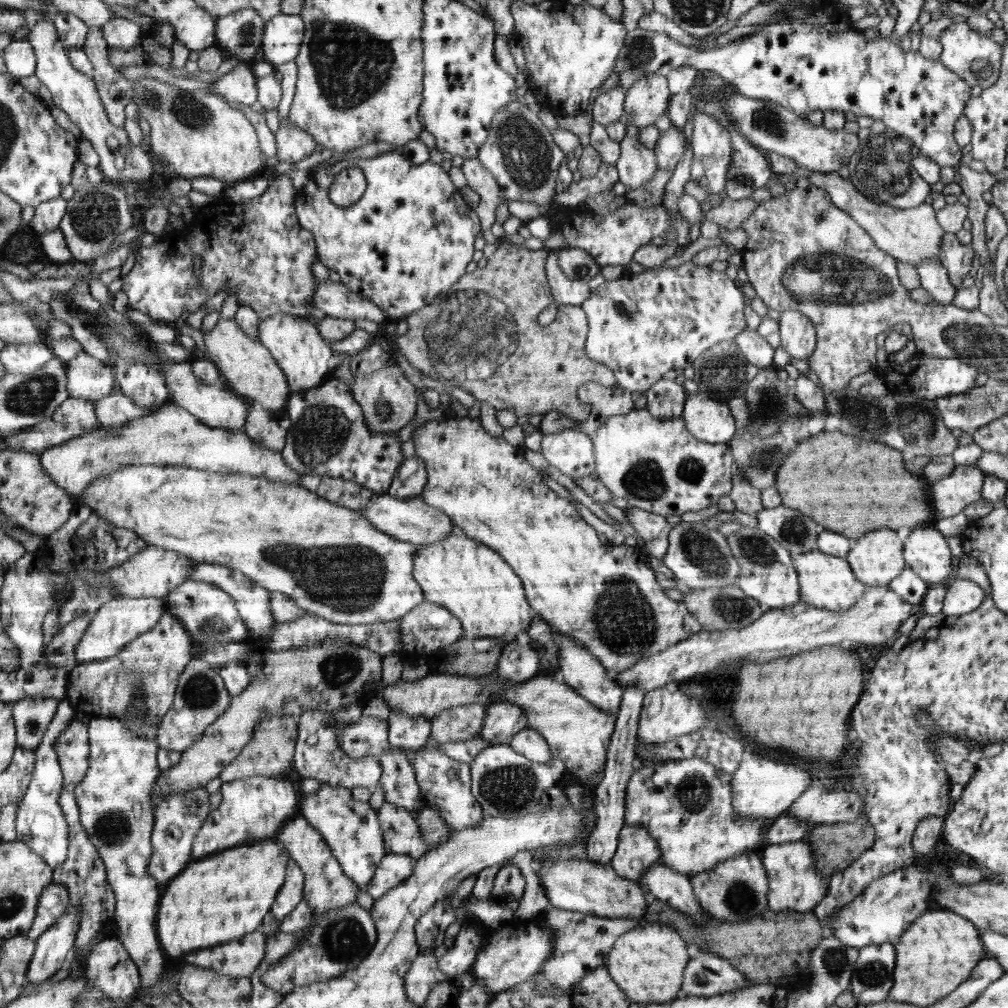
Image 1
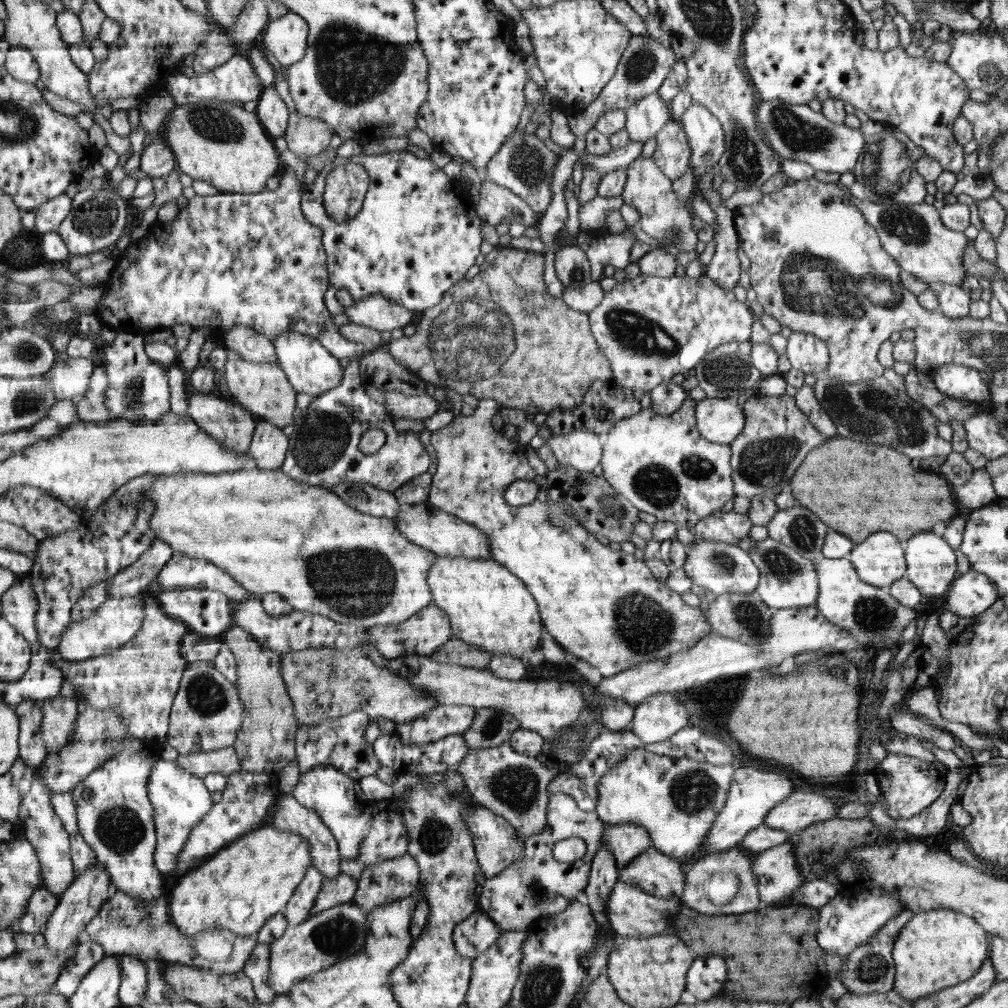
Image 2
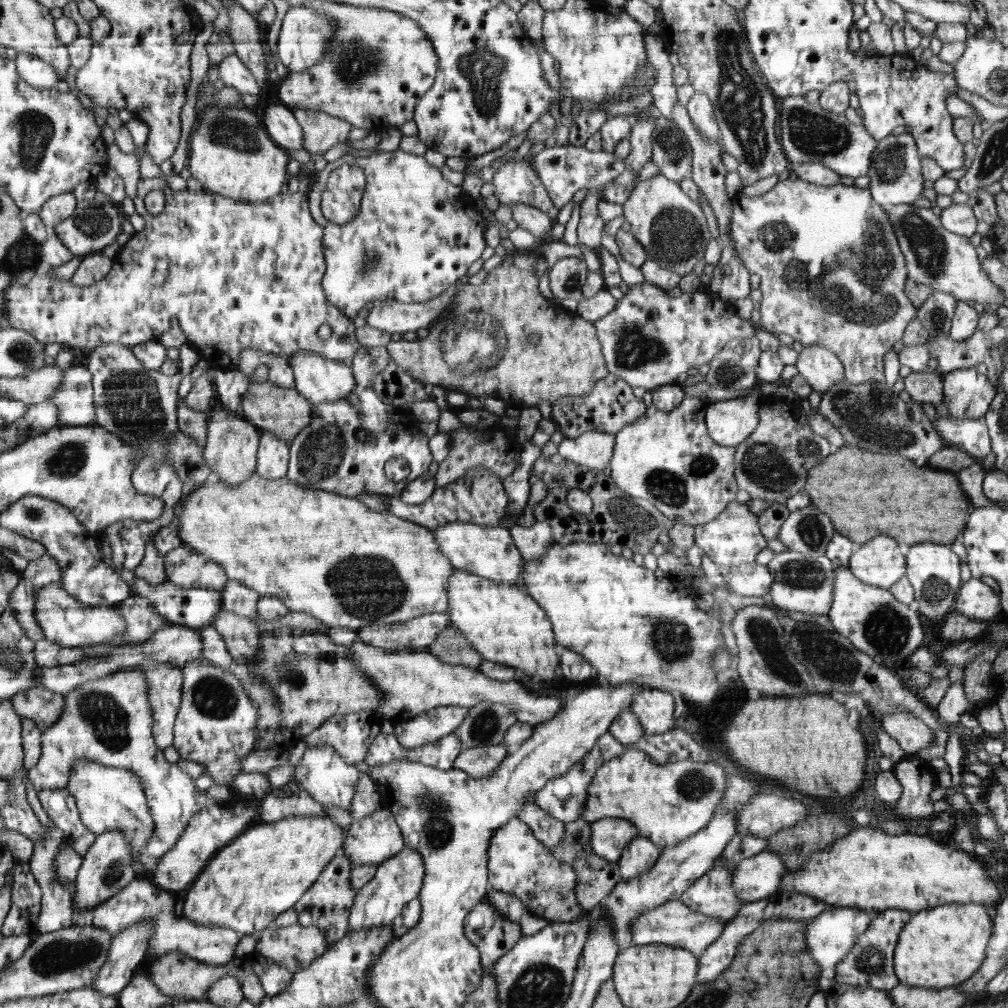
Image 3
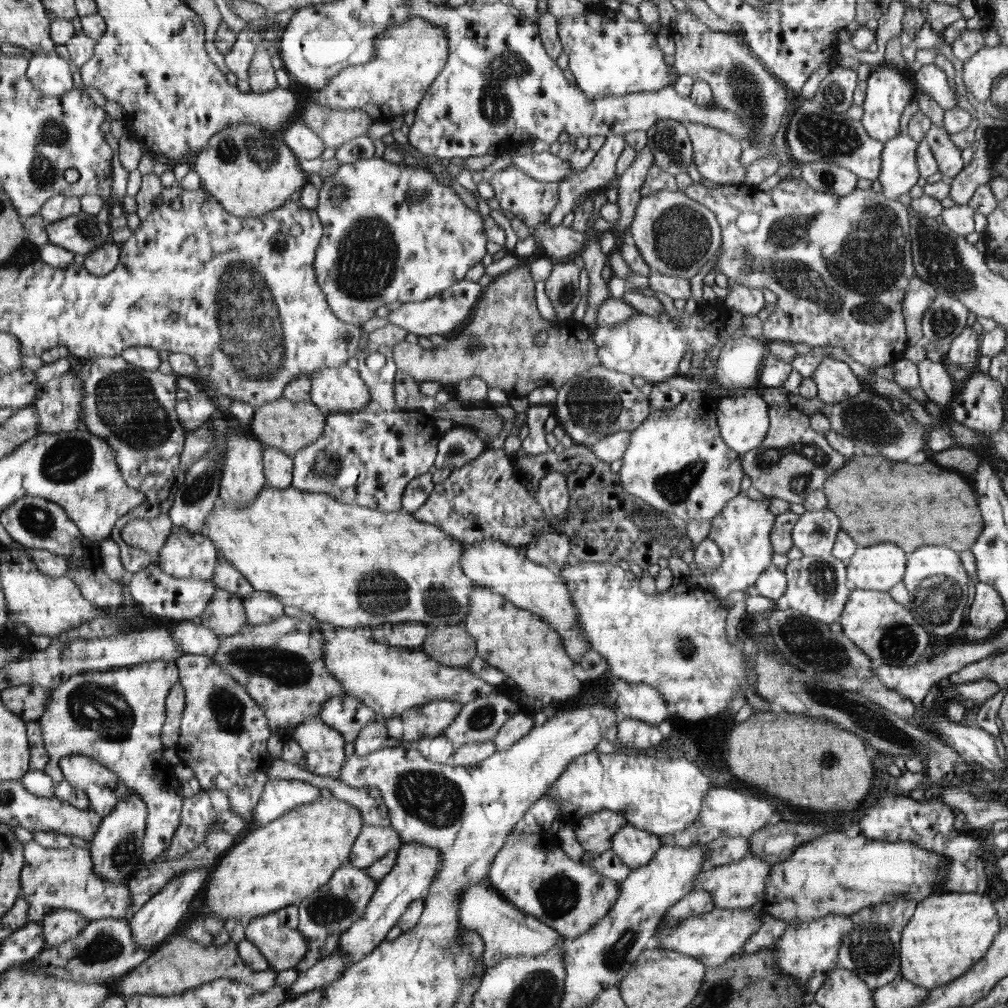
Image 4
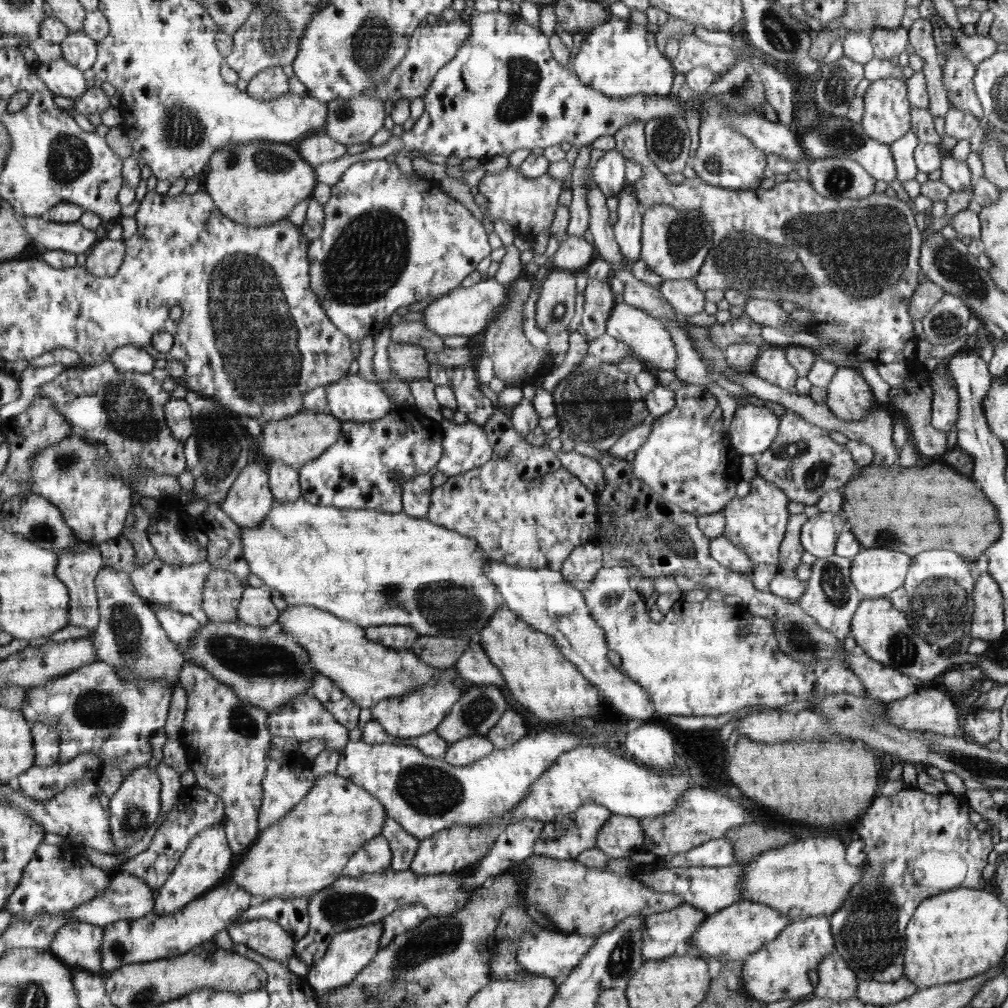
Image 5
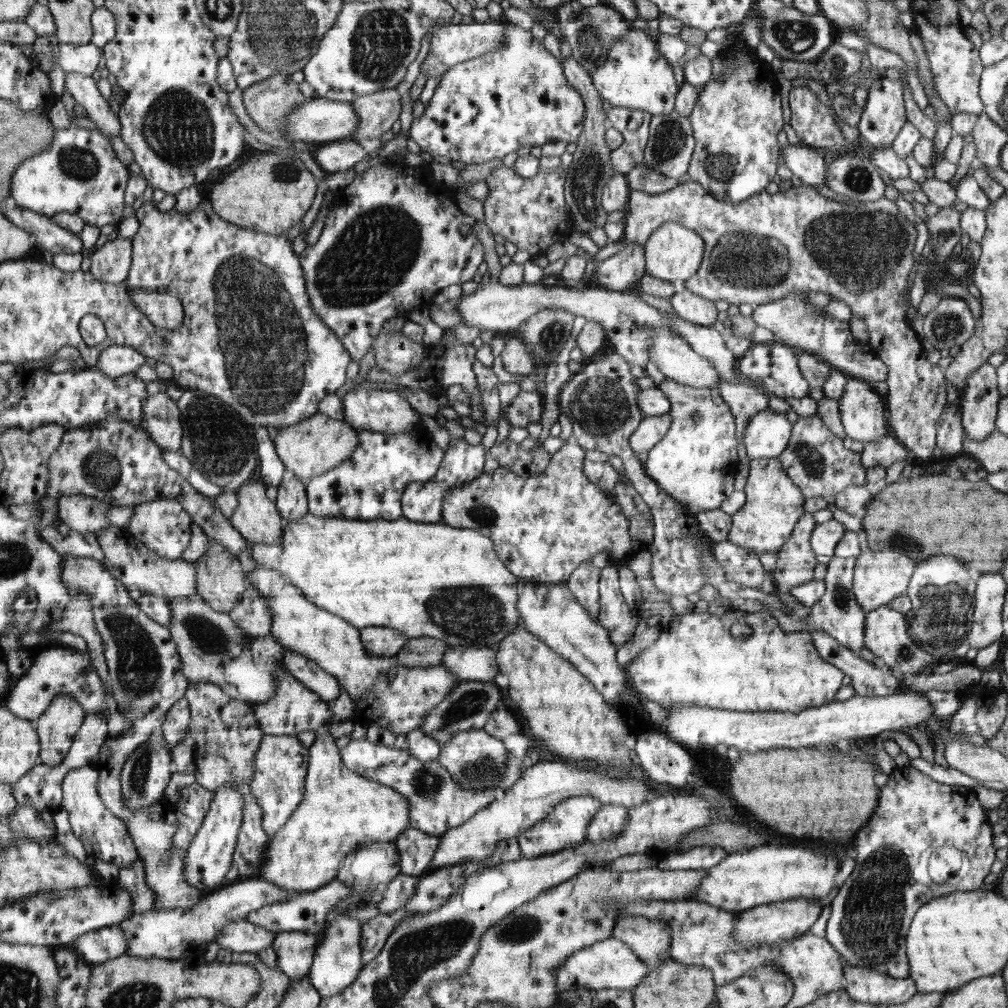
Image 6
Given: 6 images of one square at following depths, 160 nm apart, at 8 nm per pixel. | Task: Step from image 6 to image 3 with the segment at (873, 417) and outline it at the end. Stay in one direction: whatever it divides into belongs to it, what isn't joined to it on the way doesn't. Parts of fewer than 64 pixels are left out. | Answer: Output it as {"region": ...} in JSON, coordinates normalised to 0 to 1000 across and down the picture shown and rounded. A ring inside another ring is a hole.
{"region":[[[800,342],[792,350],[789,362],[800,379],[812,389],[817,389],[828,379],[837,377],[833,356],[815,342]]]}

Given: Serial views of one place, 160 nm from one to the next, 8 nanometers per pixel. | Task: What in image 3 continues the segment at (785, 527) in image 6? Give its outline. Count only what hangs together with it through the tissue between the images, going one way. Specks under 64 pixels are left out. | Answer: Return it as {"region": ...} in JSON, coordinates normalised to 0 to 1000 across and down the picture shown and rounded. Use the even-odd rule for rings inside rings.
{"region":[[[727,496],[708,516],[688,523],[689,540],[696,544],[704,556],[716,564],[722,565],[734,560],[750,559],[751,550],[761,544],[761,536],[754,528],[751,510],[742,505],[740,499]]]}

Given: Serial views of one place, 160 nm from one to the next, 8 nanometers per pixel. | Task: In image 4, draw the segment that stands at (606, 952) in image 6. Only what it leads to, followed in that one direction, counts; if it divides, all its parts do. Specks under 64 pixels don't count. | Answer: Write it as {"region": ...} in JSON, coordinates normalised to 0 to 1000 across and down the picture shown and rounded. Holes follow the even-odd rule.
{"region":[[[343,856],[333,863],[322,879],[297,898],[296,922],[307,935],[307,945],[304,950],[293,959],[295,964],[304,964],[310,958],[318,954],[319,950],[326,949],[335,941],[339,927],[347,923],[351,915],[362,910],[363,901],[367,897],[371,884],[375,883],[375,873],[367,871],[359,861],[350,860]],[[484,873],[473,875],[472,878],[464,878],[456,885],[456,903],[454,911],[457,911],[457,920],[462,924],[470,924],[476,928],[481,938],[478,947],[478,955],[482,960],[492,958],[498,950],[510,950],[510,948],[534,948],[544,944],[546,940],[560,942],[558,928],[546,919],[534,914],[530,909],[521,907],[510,900],[492,884]]]}

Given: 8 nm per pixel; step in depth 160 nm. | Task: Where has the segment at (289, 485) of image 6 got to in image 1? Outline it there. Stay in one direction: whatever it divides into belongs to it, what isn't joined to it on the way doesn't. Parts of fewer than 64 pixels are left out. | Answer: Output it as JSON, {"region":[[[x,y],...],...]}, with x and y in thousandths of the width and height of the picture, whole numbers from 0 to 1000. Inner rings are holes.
{"region":[[[248,400],[242,428],[260,444],[270,448],[280,448],[283,445],[282,438],[286,435],[284,427],[280,427],[276,419],[270,417],[270,409],[264,409],[258,400]]]}

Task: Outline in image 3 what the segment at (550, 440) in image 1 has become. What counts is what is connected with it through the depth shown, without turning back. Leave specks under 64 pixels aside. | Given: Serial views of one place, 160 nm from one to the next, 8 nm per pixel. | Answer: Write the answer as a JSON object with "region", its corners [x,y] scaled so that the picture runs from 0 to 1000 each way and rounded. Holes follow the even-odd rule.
{"region":[[[583,428],[573,435],[561,435],[554,442],[554,452],[581,464],[598,466],[609,450],[611,431]]]}

